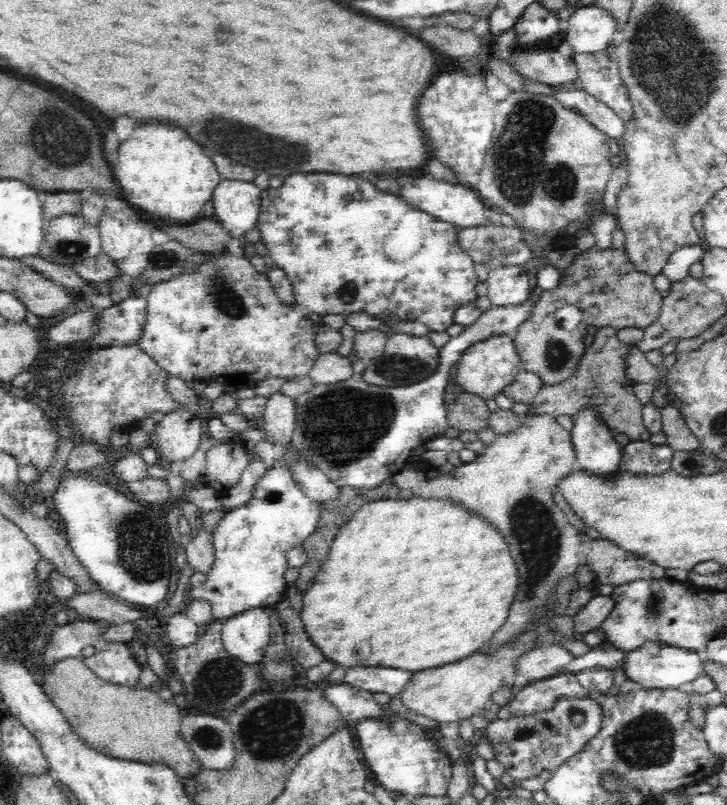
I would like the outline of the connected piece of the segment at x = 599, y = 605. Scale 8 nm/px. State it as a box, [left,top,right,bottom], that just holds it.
[573,595,614,636]

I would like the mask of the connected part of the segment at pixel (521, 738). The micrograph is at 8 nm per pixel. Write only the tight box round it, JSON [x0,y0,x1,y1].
[484,696,602,781]

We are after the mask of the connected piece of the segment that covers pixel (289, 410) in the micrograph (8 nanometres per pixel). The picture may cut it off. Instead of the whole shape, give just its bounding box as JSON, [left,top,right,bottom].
[263,393,297,446]

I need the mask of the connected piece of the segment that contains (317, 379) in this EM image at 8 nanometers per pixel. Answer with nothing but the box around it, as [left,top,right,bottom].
[308,352,353,384]

